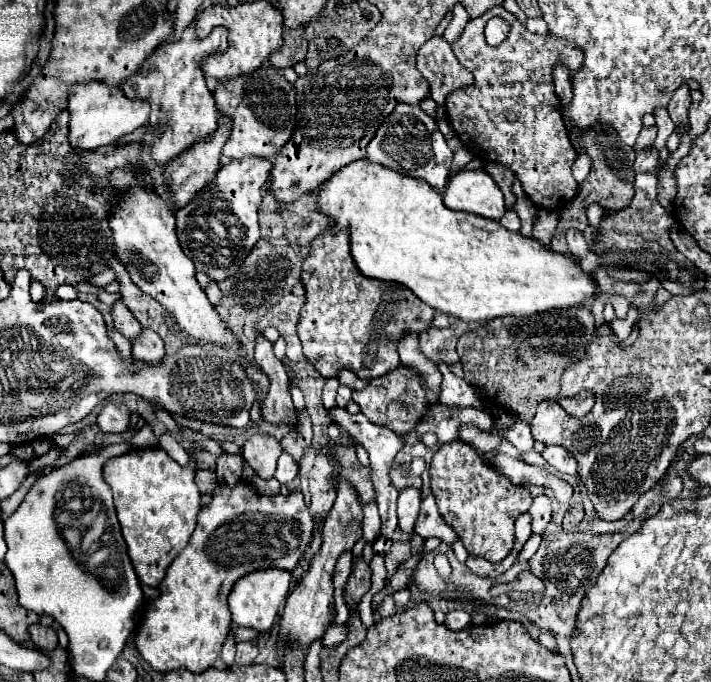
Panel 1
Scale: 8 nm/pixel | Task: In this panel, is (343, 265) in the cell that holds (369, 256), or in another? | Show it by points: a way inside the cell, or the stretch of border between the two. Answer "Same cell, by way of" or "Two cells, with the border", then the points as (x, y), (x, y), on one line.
Two cells, with the border (349, 234), (350, 253), (353, 257), (354, 265), (357, 266), (357, 270), (367, 278), (383, 281)

